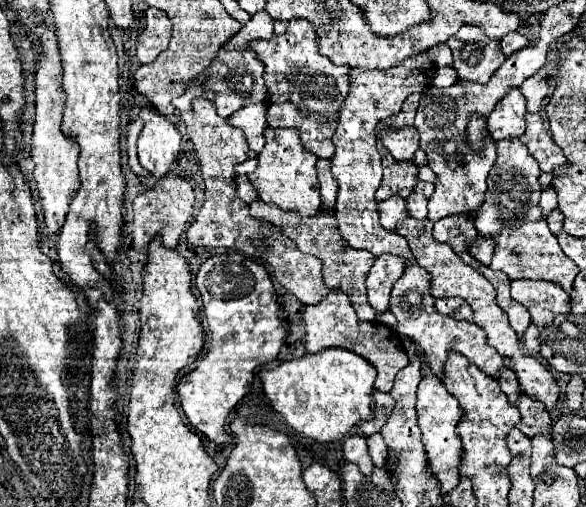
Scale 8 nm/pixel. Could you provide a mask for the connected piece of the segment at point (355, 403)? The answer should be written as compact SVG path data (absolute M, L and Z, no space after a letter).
M340 347L306 353L300 359L282 361L274 369L260 371L262 389L272 407L292 429L320 443L338 441L356 425L356 421L372 417L374 379L376 369L370 361Z

